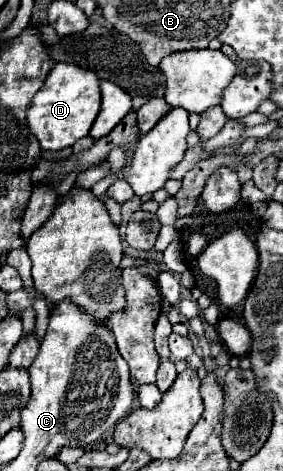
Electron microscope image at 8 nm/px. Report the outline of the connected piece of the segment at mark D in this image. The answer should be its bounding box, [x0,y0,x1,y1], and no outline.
[26,63,100,151]

